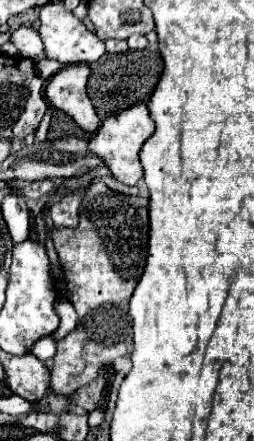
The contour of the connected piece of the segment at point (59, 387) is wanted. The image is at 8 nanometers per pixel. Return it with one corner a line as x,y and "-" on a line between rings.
96,182
86,190
82,208
80,208
80,226
78,228
54,228
52,240
64,268
64,280
68,288
70,302
78,312
78,326
72,334
58,342
58,352
52,358
52,392
56,396
68,398
74,390
84,384
90,384
98,372
112,364
116,358
126,356
132,348
132,318
128,314
128,300
142,276
148,254
148,198
128,196
114,190
108,190
106,184

